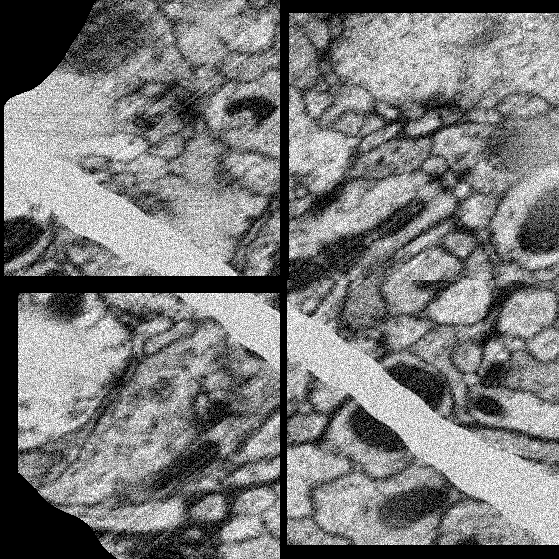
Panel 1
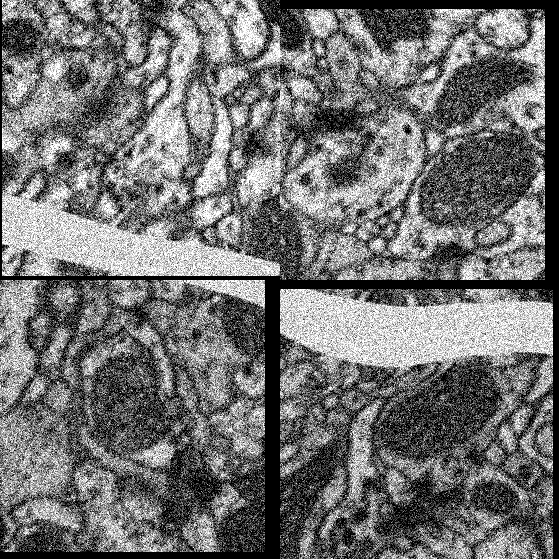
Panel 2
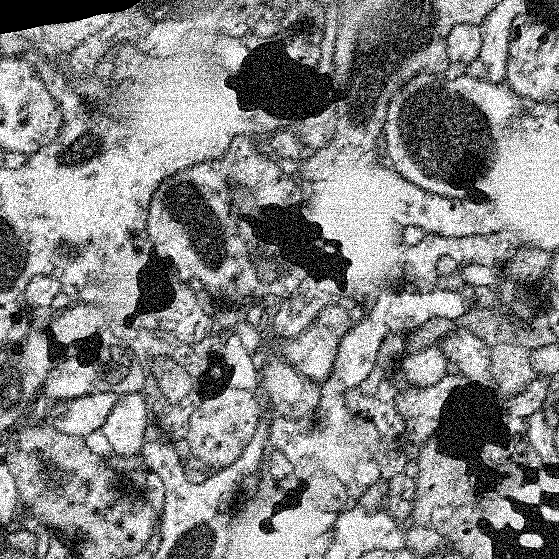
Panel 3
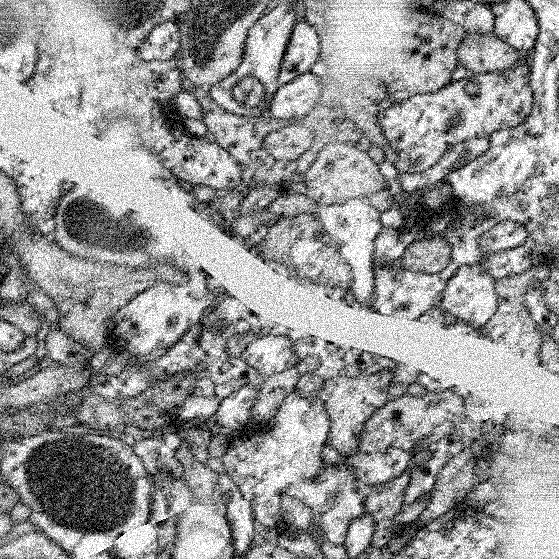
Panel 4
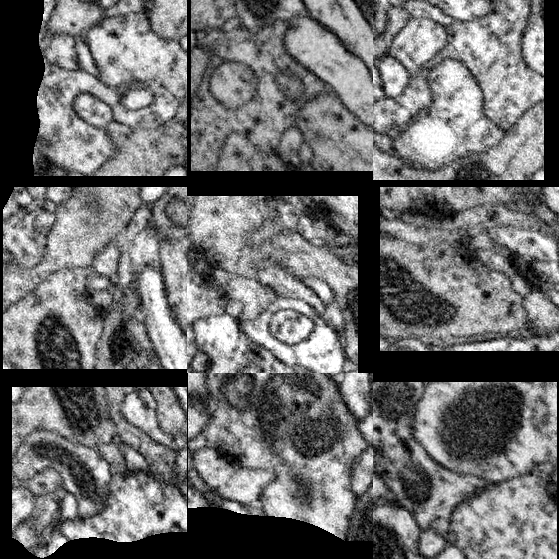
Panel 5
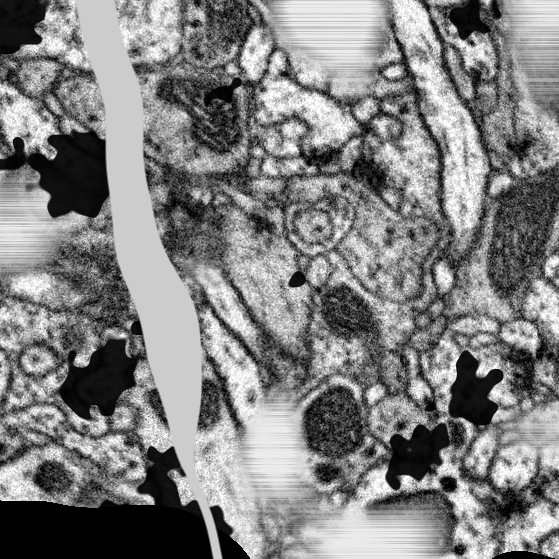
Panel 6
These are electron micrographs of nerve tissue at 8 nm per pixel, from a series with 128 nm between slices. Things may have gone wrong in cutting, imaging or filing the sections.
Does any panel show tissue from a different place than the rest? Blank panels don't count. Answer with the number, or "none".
1

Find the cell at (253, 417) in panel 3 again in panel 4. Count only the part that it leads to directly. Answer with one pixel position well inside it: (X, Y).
(344, 171)

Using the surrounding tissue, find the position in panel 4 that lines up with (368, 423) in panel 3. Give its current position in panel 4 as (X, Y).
(350, 353)

